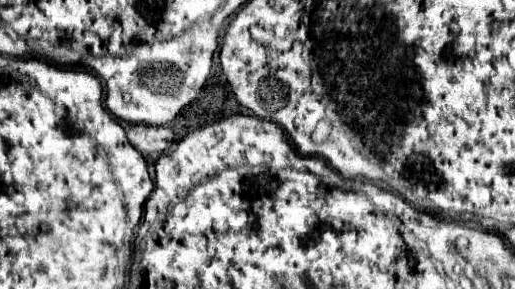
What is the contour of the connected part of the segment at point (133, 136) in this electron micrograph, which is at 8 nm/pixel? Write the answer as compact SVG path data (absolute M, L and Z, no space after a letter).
M129 125L125 127L125 135L129 143L143 155L163 153L173 143L173 131L169 127L153 127L153 125Z

